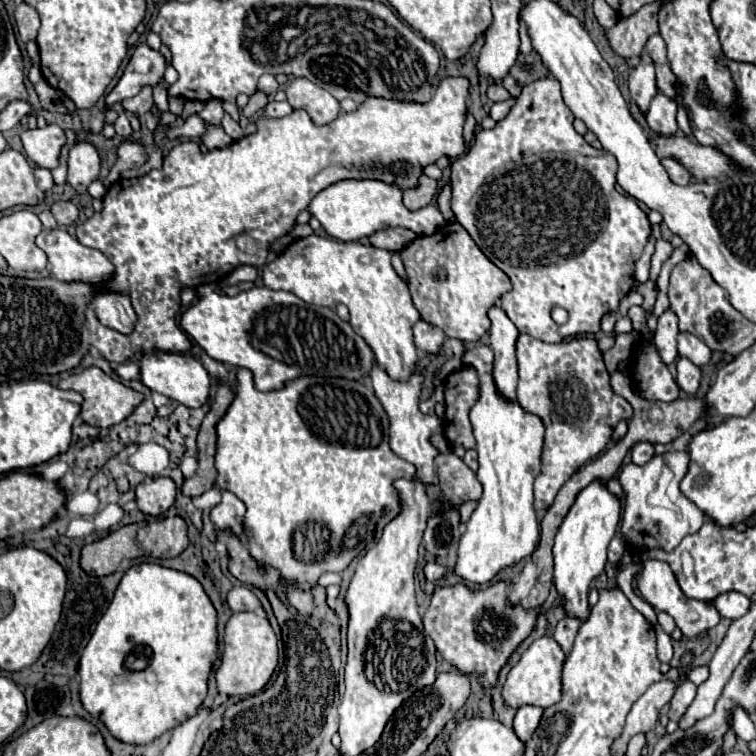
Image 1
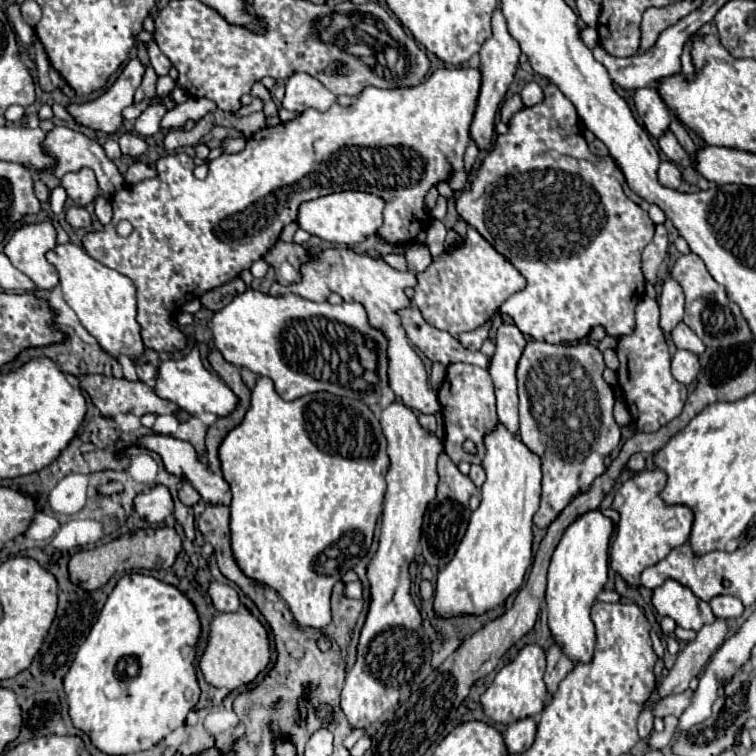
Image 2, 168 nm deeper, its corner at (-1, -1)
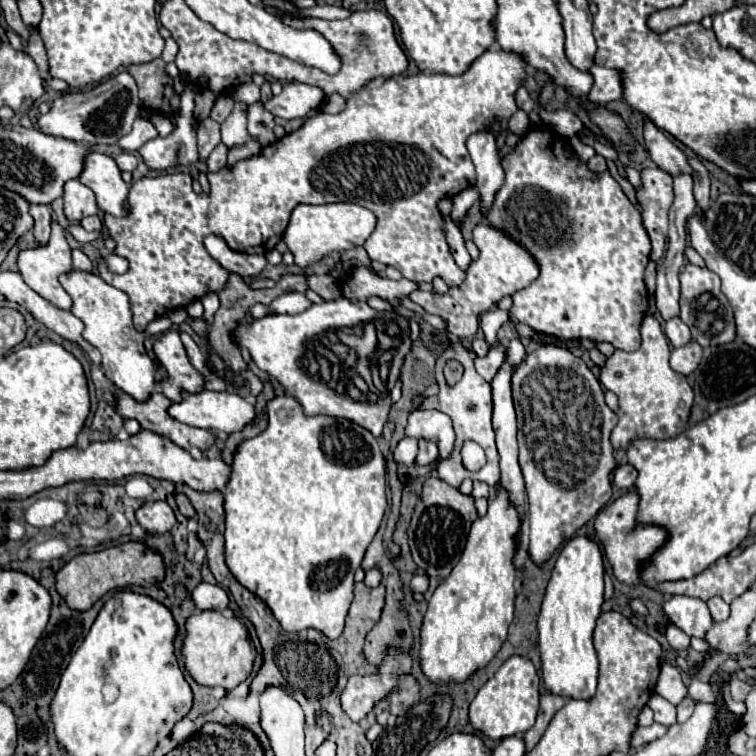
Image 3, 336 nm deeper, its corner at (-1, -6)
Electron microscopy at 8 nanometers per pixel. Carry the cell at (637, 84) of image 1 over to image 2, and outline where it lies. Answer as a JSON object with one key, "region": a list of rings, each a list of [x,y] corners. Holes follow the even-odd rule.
{"region":[[[656,87],[638,89],[634,95],[636,111],[652,137],[660,137],[670,125],[670,109],[666,107],[664,99],[660,97]]]}

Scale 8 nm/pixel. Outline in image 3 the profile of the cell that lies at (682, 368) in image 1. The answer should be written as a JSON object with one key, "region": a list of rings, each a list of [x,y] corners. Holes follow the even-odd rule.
{"region":[[[688,342],[688,346],[680,346],[672,350],[670,356],[670,366],[674,372],[688,376],[690,372],[694,372],[698,368],[702,360],[702,346],[698,342]]]}

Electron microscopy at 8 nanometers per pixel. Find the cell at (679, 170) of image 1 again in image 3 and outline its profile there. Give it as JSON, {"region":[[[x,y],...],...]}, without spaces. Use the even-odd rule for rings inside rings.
{"region":[[[646,168],[640,172],[642,186],[636,190],[636,200],[642,208],[642,224],[652,242],[652,260],[660,260],[666,250],[669,209],[674,200],[672,176],[660,168]]]}

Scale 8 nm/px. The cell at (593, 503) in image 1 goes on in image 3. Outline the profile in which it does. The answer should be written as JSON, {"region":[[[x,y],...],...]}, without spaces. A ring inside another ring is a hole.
{"region":[[[572,538],[560,552],[554,574],[548,582],[542,610],[538,616],[538,644],[542,660],[542,682],[546,692],[588,700],[596,692],[598,658],[592,634],[604,602],[604,560],[600,546],[590,538]]]}

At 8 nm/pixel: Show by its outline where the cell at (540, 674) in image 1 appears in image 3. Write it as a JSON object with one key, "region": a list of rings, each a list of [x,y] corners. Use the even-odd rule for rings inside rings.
{"region":[[[512,656],[508,658],[500,670],[478,690],[476,698],[470,704],[468,718],[476,732],[484,734],[490,740],[502,740],[514,734],[524,734],[528,728],[534,726],[538,714],[538,694],[540,692],[540,678],[530,658]]]}

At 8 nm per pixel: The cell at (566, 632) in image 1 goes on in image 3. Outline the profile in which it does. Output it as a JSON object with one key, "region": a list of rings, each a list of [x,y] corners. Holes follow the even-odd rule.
{"region":[[[542,692],[542,696],[540,696],[540,710],[538,710],[536,724],[534,724],[534,726],[524,734],[526,754],[528,754],[528,752],[532,752],[532,748],[536,746],[534,738],[540,738],[540,736],[546,732],[546,728],[548,728],[548,724],[550,724],[550,720],[552,720],[552,716],[554,716],[554,714],[556,714],[564,704],[566,704],[566,700],[564,700],[562,696],[554,696],[554,694]]]}

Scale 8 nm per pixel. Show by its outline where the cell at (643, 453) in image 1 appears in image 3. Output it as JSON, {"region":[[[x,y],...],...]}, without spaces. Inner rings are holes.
{"region":[[[624,464],[624,466],[616,468],[612,484],[618,486],[618,488],[624,488],[624,490],[632,490],[634,480],[636,480],[636,470],[630,464]]]}

